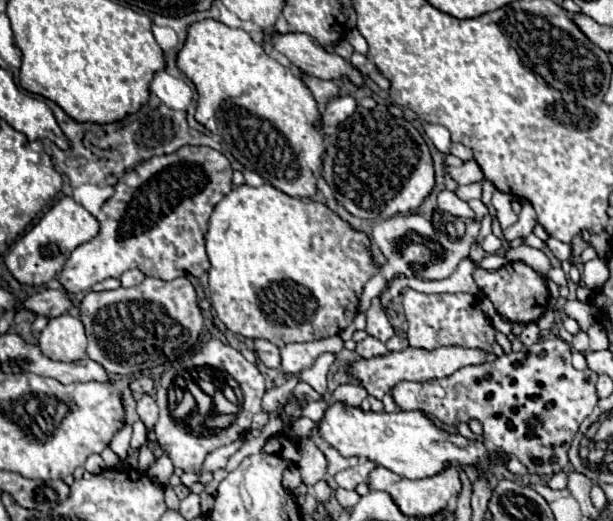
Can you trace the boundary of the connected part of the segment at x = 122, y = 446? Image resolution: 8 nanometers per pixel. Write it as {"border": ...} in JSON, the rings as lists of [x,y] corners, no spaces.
{"border":[[[124,424],[122,430],[118,430],[116,436],[110,442],[110,448],[118,456],[116,468],[126,468],[126,456],[128,456],[128,448],[130,448],[130,438],[132,438],[132,426]]]}

